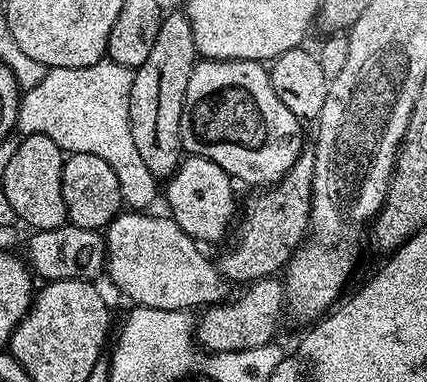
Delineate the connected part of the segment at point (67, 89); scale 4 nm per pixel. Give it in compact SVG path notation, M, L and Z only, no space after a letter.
M101 59L98 63L94 63L90 67L58 67L57 69L48 69L45 77L26 93L26 117L32 120L30 126L31 132L41 133L50 139L54 139L54 143L58 143L58 147L64 150L65 154L85 153L86 155L98 155L98 159L106 159L106 163L110 163L110 167L114 167L114 175L118 175L118 187L122 191L122 199L124 205L132 211L148 211L153 208L156 197L158 201L158 189L156 193L156 185L158 179L150 171L150 167L146 167L146 162L142 160L142 155L138 155L138 147L134 144L134 135L130 135L130 87L132 86L133 70L122 67L118 63Z

